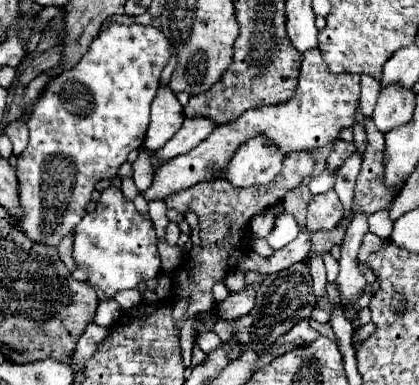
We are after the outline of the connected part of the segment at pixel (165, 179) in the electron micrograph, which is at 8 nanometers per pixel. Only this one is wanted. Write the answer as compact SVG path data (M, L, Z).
M318 48L306 52L302 56L302 68L298 76L298 85L293 98L284 104L276 106L262 106L244 112L238 120L230 124L220 124L202 144L198 144L192 152L176 156L158 168L154 174L152 186L144 192L146 200L166 198L180 190L186 190L202 180L210 180L210 166L224 168L238 148L238 144L246 142L248 138L264 132L270 140L274 140L282 152L296 152L296 150L310 150L328 144L330 140L338 138L340 128L354 124L354 112L360 100L360 76L358 74L332 74L326 72L326 64Z

